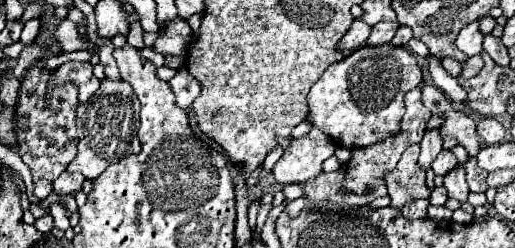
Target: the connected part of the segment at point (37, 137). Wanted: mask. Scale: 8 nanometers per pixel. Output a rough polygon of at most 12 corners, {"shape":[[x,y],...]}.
{"shape":[[31,66],[17,100],[19,154],[33,194],[77,154],[77,90]]}

